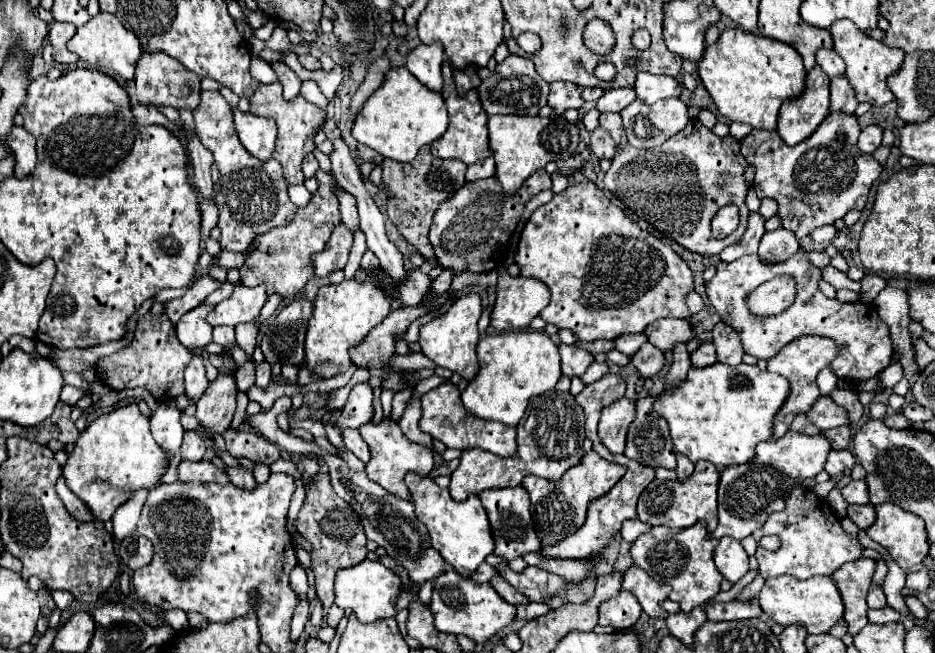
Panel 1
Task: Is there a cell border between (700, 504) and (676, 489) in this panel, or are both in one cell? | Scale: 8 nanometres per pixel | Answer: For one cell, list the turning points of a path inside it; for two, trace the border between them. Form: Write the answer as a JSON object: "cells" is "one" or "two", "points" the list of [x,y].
{"cells":"one","points":[[682,499]]}

